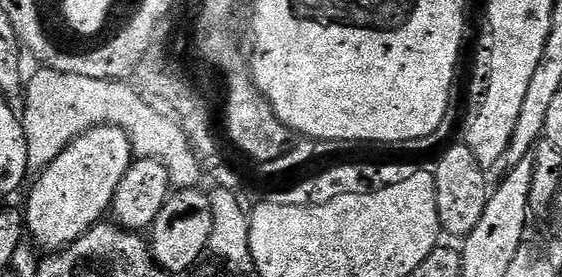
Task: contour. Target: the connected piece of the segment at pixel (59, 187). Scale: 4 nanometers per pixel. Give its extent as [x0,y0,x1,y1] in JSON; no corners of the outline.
[25,123,132,253]

